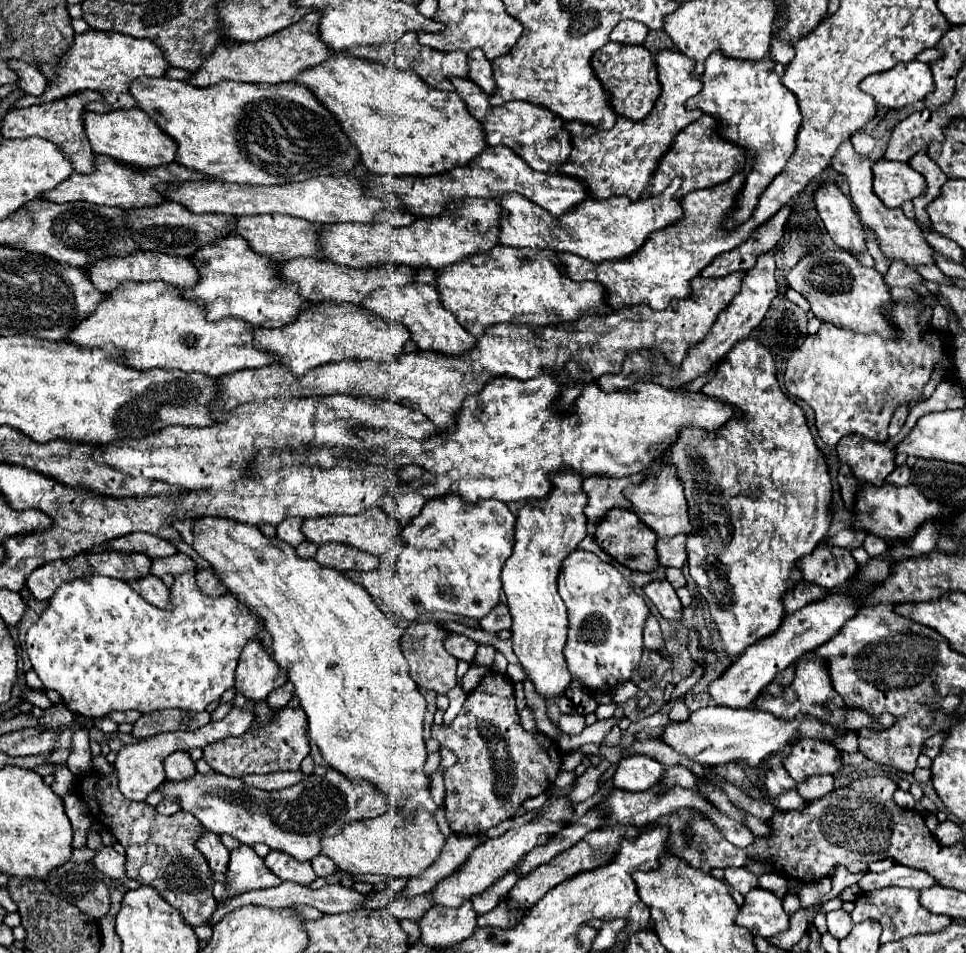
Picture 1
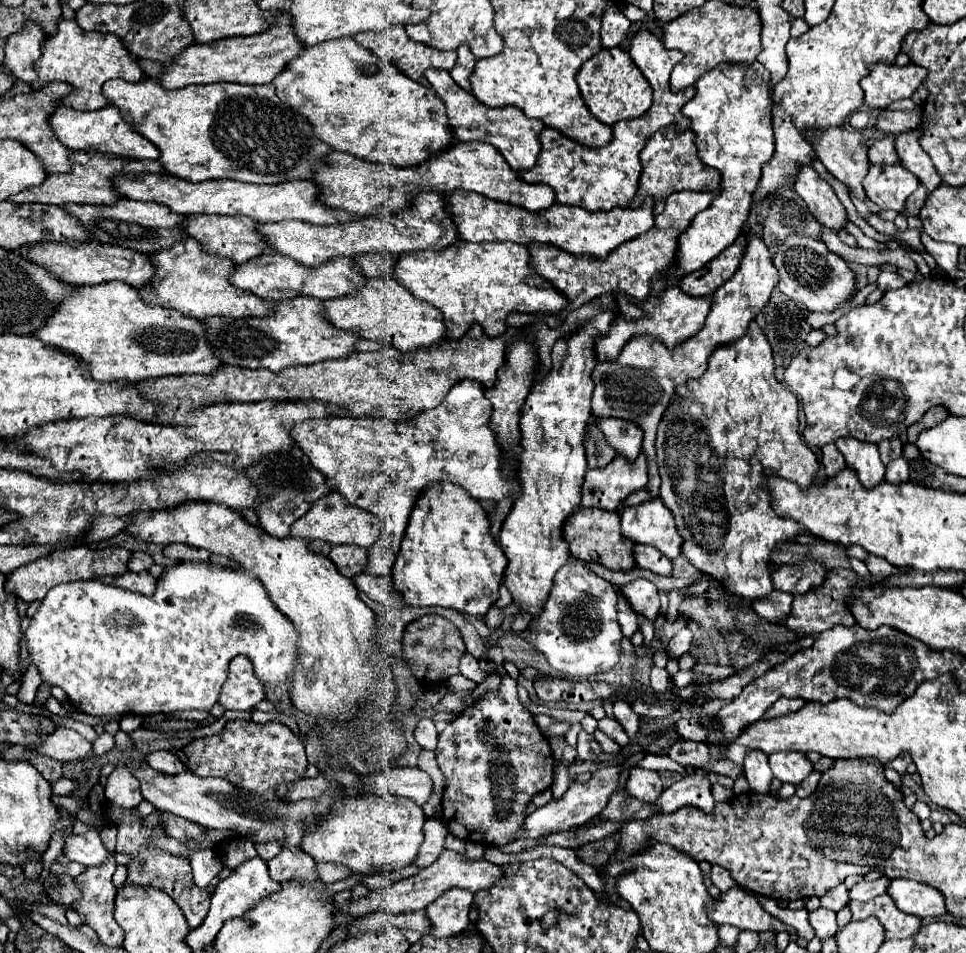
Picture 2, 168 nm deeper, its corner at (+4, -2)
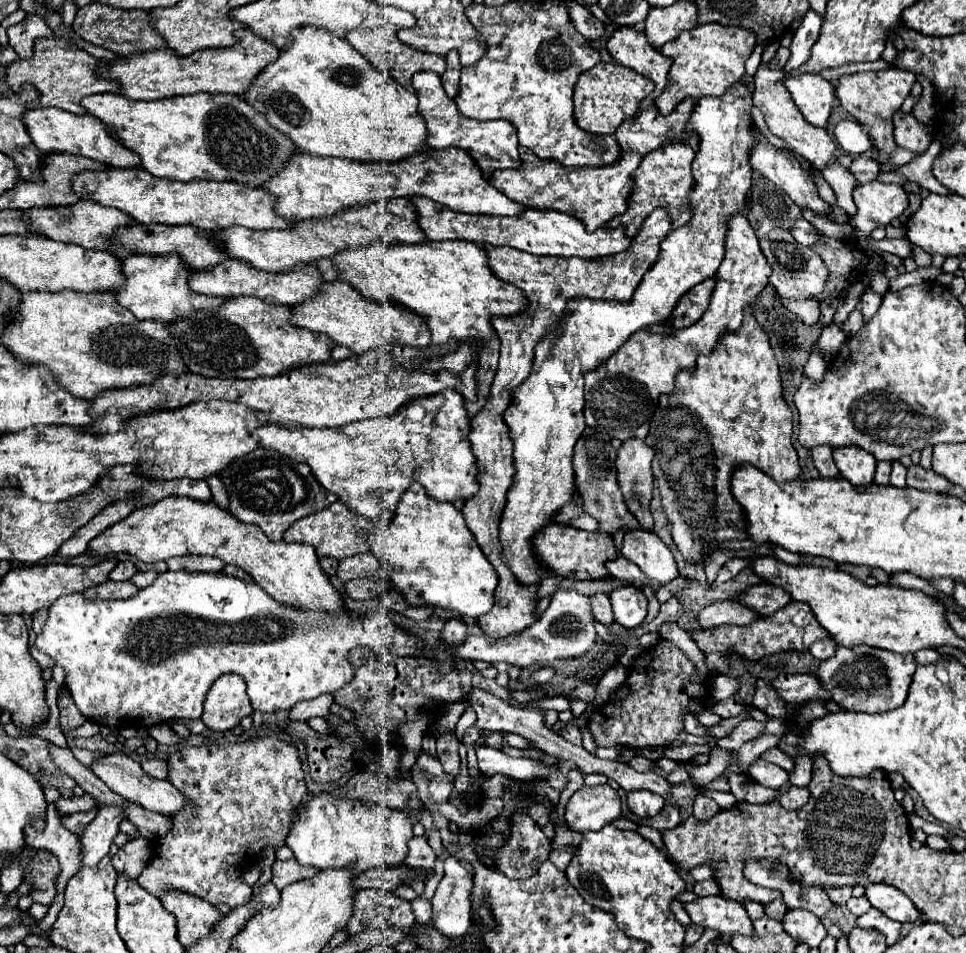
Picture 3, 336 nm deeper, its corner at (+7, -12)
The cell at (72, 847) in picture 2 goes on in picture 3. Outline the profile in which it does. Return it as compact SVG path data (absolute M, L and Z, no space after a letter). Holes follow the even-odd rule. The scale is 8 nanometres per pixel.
M49 805L47 807L47 817L45 817L45 829L35 831L33 827L27 827L25 829L25 841L33 849L51 851L57 857L59 865L61 865L61 873L57 877L57 899L49 905L48 913L39 923L43 931L48 931L53 927L57 915L61 911L65 883L69 881L71 875L75 875L83 867L81 839L61 827L59 813L55 811L53 805Z

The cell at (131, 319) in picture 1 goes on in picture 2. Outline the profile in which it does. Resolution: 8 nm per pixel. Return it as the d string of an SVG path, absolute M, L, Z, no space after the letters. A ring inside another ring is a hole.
M122 281L72 287L72 293L60 301L34 337L54 349L80 357L100 383L138 383L164 375L212 373L220 367L220 359L212 355L198 319L184 317L174 309L152 307L138 297L138 289Z

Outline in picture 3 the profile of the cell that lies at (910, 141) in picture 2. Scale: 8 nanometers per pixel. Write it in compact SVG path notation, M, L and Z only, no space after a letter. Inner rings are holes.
M895 113L893 117L893 125L895 125L895 143L897 147L903 147L915 155L921 155L927 151L931 139L933 139L933 131L931 127L919 123L913 113Z

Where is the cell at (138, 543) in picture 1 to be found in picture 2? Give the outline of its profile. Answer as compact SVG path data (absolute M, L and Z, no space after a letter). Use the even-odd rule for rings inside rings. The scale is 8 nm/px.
M166 545L164 555L174 561L206 561L210 557L210 551L196 549L190 545Z

